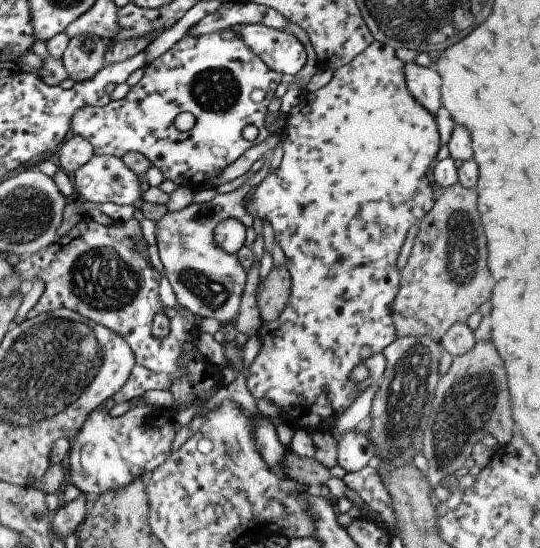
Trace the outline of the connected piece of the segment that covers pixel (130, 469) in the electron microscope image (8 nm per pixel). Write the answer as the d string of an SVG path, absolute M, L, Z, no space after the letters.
M144 401L134 403L124 415L120 415L119 417L111 417L102 406L93 409L86 416L75 438L69 443L70 449L65 460L68 483L74 485L84 495L97 497L106 491L126 487L134 477L147 476L153 469L162 465L171 453L170 445L172 445L172 440L176 433L174 431L172 415L172 407L156 407L148 405Z

